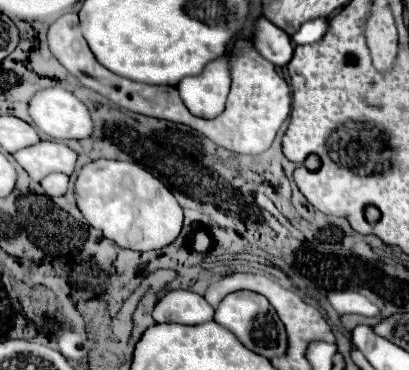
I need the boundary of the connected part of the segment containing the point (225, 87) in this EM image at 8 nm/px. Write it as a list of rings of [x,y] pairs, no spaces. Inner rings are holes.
[[[234,46],[226,52],[226,56],[220,56],[220,60],[207,64],[198,76],[186,76],[186,80],[178,82],[178,94],[194,116],[216,118],[224,110],[231,84],[228,66],[232,54]]]

